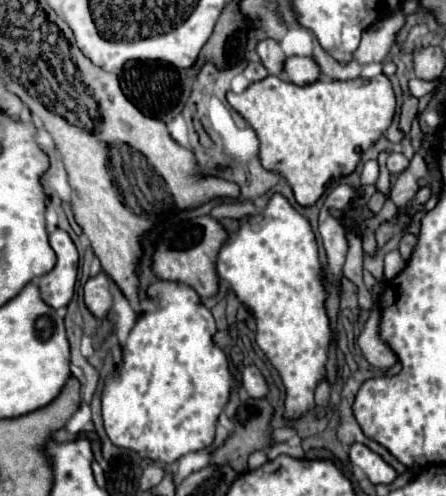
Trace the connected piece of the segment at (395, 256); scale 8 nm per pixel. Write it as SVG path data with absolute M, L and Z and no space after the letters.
M398 250L386 253L384 256L384 279L389 282L398 275L398 272L402 272L404 266L406 266L406 262L402 260L402 256L400 256Z

